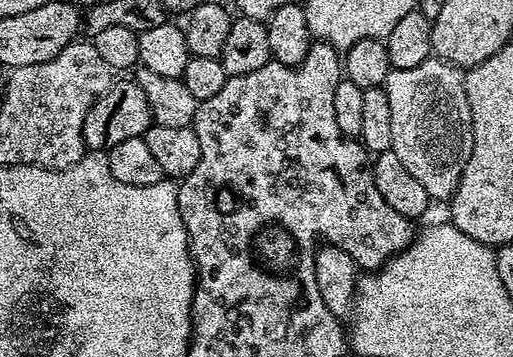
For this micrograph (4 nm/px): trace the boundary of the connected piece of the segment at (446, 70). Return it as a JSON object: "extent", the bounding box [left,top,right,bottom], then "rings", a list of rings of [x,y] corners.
{"extent":[385,56,473,200],"rings":[[[432,56],[417,68],[389,72],[385,83],[393,120],[393,144],[390,150],[405,164],[432,200],[449,200],[471,155],[473,124],[464,75],[448,62]]]}

